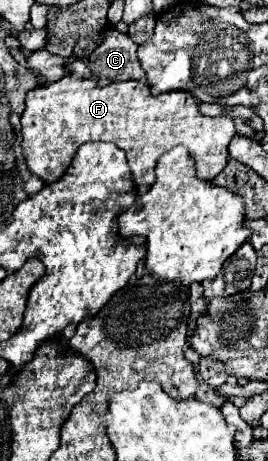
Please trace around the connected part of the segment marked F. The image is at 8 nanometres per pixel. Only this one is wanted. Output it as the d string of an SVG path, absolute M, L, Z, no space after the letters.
M66 75L56 83L38 85L28 91L26 109L20 121L26 167L46 185L58 181L58 177L70 167L78 147L88 141L110 141L120 147L126 153L136 187L150 187L154 183L158 157L176 145L190 151L198 179L212 181L226 167L228 143L236 135L230 117L202 115L190 93L150 95L144 79L98 87L94 77L76 79Z

